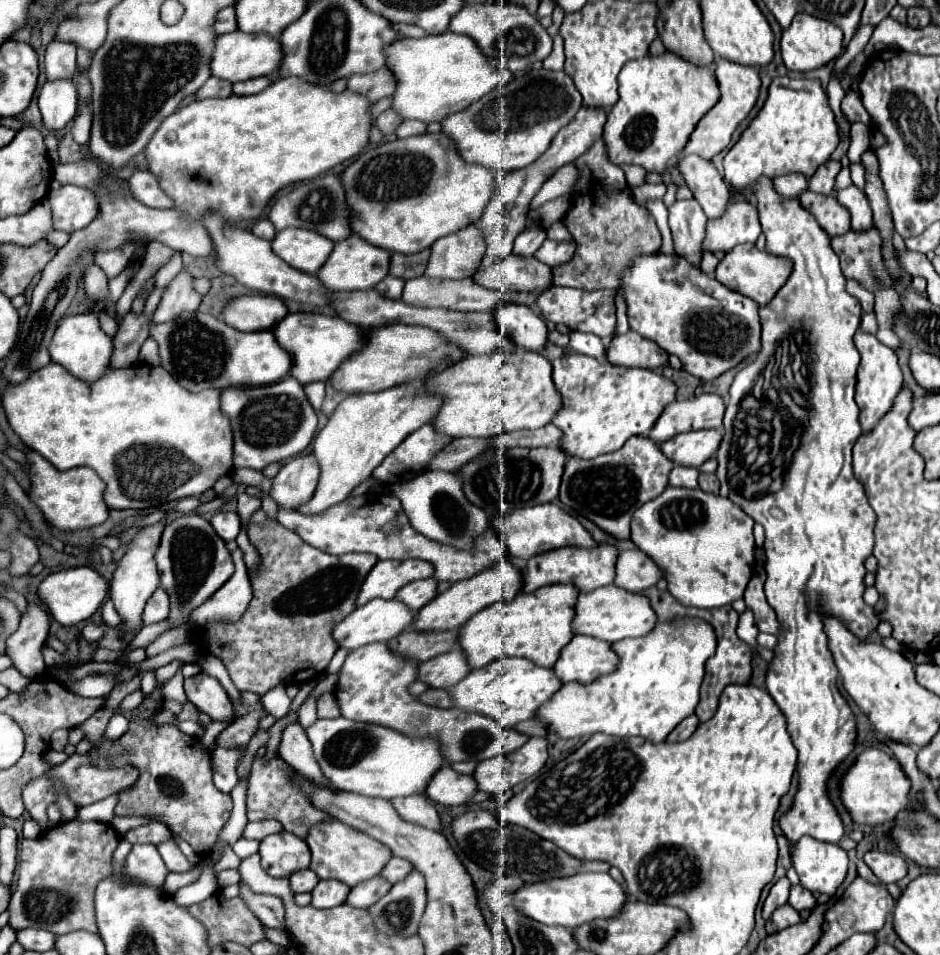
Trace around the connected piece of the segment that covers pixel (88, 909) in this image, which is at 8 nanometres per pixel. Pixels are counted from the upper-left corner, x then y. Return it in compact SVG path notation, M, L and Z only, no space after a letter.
M71 820L57 826L57 830L43 830L35 840L21 840L19 880L11 894L9 926L15 930L43 928L55 936L87 930L97 932L93 894L97 882L111 876L111 858L119 836L115 828L101 822Z

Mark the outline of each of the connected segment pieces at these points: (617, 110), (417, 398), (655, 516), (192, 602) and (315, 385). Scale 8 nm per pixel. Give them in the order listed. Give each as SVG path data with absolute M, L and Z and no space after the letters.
M665 52L661 56L645 56L639 60L631 60L619 72L619 100L609 110L603 140L607 146L609 162L615 166L635 164L645 168L647 172L663 174L667 166L677 158L689 142L689 134L695 130L697 122L715 106L719 100L719 84L709 66L697 68L679 58L673 52Z
M429 376L421 382L407 382L381 392L353 394L345 398L335 412L331 414L325 428L313 440L313 454L321 466L321 478L315 494L303 508L297 512L319 516L327 508L349 498L353 488L371 478L373 470L385 460L389 452L393 452L411 432L421 428L423 424L435 418L441 400L439 396L421 396L421 386L429 380Z
M671 488L643 504L631 522L631 540L665 572L669 592L685 606L719 608L739 598L753 576L753 518L735 502L699 488Z
M195 512L177 516L165 526L155 560L161 572L161 586L171 596L169 618L173 620L173 626L187 622L191 612L215 590L219 590L219 586L223 586L233 574L233 560L231 552L225 548L225 542L215 534L213 526Z
M311 382L305 386L305 394L307 394L311 406L315 410L319 410L323 404L323 398L325 398L325 384L323 382Z

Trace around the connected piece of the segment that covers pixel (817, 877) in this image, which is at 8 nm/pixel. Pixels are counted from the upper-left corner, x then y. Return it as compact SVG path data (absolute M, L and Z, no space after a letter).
M803 836L793 852L793 866L801 884L811 892L833 896L847 876L847 852L837 844L825 844Z

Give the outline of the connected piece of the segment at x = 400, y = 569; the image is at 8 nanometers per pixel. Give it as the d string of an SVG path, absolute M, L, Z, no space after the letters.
M379 560L371 572L367 574L359 596L357 596L357 606L367 604L373 598L383 598L389 600L397 594L399 588L413 580L429 578L433 574L433 566L423 560Z

